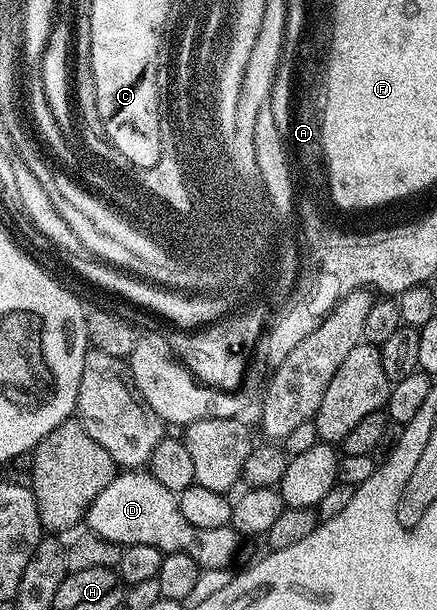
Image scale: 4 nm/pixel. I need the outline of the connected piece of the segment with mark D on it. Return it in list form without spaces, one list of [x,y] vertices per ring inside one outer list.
[[[123,470],[116,474],[109,486],[97,494],[86,514],[85,524],[91,527],[88,529],[94,535],[120,546],[144,544],[157,546],[157,550],[164,554],[189,554],[200,569],[230,569],[241,543],[239,533],[230,526],[205,530],[189,523],[181,515],[177,493],[161,486],[161,482],[157,482],[147,470]]]

